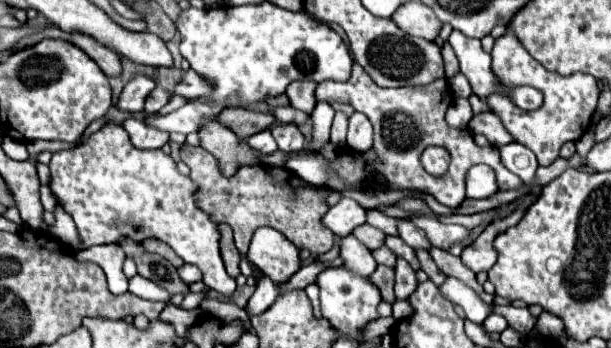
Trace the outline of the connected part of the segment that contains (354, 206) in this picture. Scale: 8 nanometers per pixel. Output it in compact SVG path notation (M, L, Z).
M342 198L338 204L330 206L322 216L322 224L328 226L336 236L348 236L354 228L366 222L366 210L350 198Z

